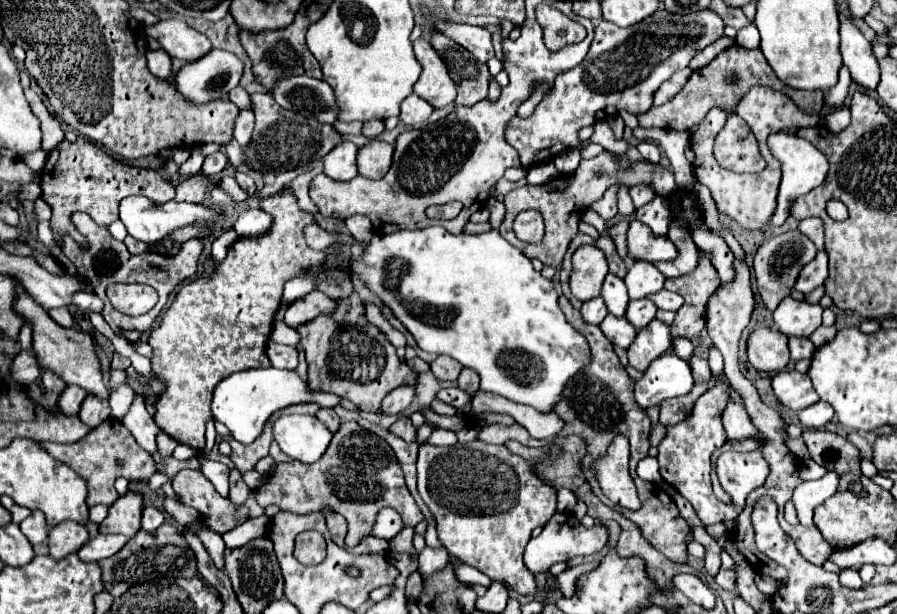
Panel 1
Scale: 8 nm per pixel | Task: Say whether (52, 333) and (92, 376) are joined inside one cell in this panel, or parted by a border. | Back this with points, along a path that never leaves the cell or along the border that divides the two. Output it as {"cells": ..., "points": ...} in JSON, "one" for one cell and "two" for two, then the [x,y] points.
{"cells":"one","points":[[63,348]]}

